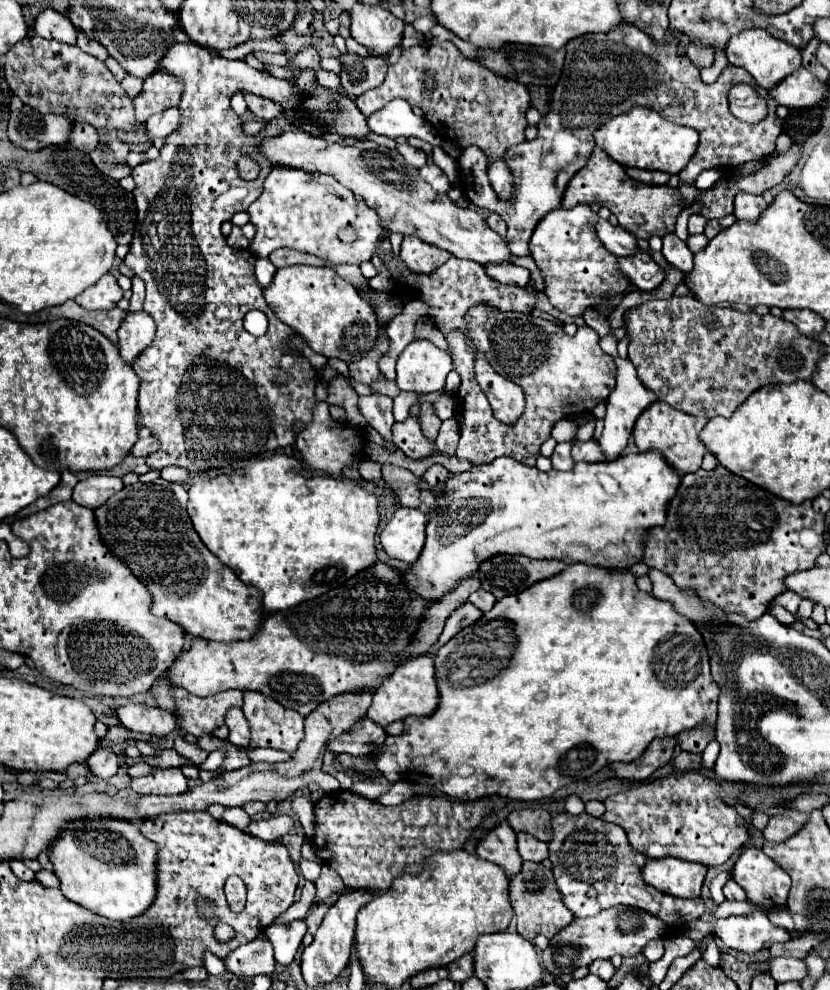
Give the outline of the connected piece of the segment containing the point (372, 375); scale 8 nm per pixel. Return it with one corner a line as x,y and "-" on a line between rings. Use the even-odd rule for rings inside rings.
388,337
378,339
376,345
374,345
374,349
372,349
366,357
362,357
362,359
356,361
356,363
350,363
350,373
352,373
352,377
354,377
356,381
360,381
360,383
372,383
372,381
376,381
376,379
382,379
382,373
380,373
380,369
378,369
378,359
380,359
388,349
390,349

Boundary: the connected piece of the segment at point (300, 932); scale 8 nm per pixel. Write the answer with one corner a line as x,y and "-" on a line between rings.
294,921
290,925
270,925
264,933
274,947
276,961
280,965
288,965
294,961
296,951
302,943
302,937
306,935
306,923

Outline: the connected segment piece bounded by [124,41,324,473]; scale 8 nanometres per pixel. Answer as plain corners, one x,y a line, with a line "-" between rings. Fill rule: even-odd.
174,43
164,59
160,61
160,65
164,67
164,71
180,77
184,81
184,93
182,93
182,101
180,101
180,127
170,133
166,137
166,145
162,147
160,151
160,157
154,159
154,161
148,161
148,163
142,163
138,167
134,167
134,181
136,181
136,189
134,189
134,201
136,201
136,211
138,211
138,221
136,221
136,231
134,231
134,239
132,239
132,245
130,245
130,253
126,255
124,263
144,281
146,285
146,299
144,299
144,307
142,311
148,313
154,321
156,321
156,335
154,335
154,341
152,345
140,355
140,359
132,365
132,369
136,371
138,379
140,379
140,397
138,397
138,411
140,411
140,421
144,427
148,427
152,431
152,435
162,443
162,449
158,453
152,453
148,459
146,459
146,465
150,469
164,469
168,465
178,465
178,467
184,467
188,469
190,473
198,473
198,471
208,471
208,469
232,469
232,467
238,467
240,463
244,461
250,461
250,459
256,459
260,455
264,455
266,451
276,451
276,449
282,449
286,445
292,445
294,439
296,439
296,433
294,433
294,425
296,423
302,423
304,427
308,423
312,423
312,409
316,405
316,397
314,397
314,387
316,387
316,381
318,381
318,375
316,371
312,369
310,361
300,353
300,351
292,351
292,349
286,349
284,343
290,341
296,331
288,325
284,325
282,321
276,319
276,315
272,313
272,309
266,305
264,301
264,295
262,295
262,287
260,283
256,281
256,275
254,275
254,261
252,261
252,253
248,249
234,249
226,243
222,231
220,231
220,225
224,221
230,221
234,217
234,213
238,211
246,211
262,193
264,189
264,179
268,177
268,173
272,171
272,163
264,157
264,153
260,151
260,145
262,145
262,139
258,135
246,135
244,129
242,129
242,119
232,111
230,107
230,99
234,93
254,93
254,95
260,95
260,97
268,98
276,103
279,103
284,110
284,113
296,120
299,123
300,129
306,131
308,135
316,135
320,137
324,133
324,129
320,125
314,125
314,121
310,119
304,119
298,117
297,111
302,101
302,97
306,95
304,91
300,91
296,85
292,85
290,81
284,81
284,79
276,79
272,77
270,73
264,73
264,71
258,71
258,69
252,69
250,65
246,65
244,61
228,61
224,57
220,57
216,51
210,51
206,47
200,47
200,45
190,45
190,43
-
242,153
248,153
252,155
262,171
258,175
256,181
244,181
240,179
238,171
236,171
236,159
242,155
-
252,309
258,309
262,311
266,317
268,317
268,323
270,323
270,329
266,331
266,335
262,337
254,337
250,335
242,321
244,321
244,315

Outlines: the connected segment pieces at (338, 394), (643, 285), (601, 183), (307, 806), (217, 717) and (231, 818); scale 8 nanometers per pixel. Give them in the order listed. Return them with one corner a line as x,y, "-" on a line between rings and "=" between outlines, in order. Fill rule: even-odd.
338,375
336,379
332,379
330,387
328,387
328,405
340,405
346,409
346,417
350,425
356,425
358,429
366,427
366,419
364,415
358,411
358,395
356,391
348,385
346,377
=
640,251
636,257
618,259
620,271
628,275
632,285
636,285
640,291
652,291
664,281
664,269
644,251
=
600,147
592,149
588,163
572,177
564,193
562,199
564,209
570,209
578,203
606,205
618,217
620,225
638,239
650,239
652,235
664,237
668,233
674,233
676,219
686,207
686,201
678,193
678,189
672,189
670,185
646,185
630,179
624,167
616,163
612,157
608,157
608,153
602,151
=
308,795
294,797
292,811
296,813
306,837
312,839
312,833
314,833
314,803
312,803
312,799
=
172,687
172,691
178,705
176,713
180,717
180,729
194,737
202,737
204,733
212,735
218,725
224,725
226,711
242,705
241,690
230,689
204,699
194,697
180,687
=
232,807
232,809
226,809
224,811
224,815
222,815
222,819
226,821
226,823
230,823
230,825
234,825
234,827
238,827
238,829
246,829
248,827
248,823
250,823
250,817
240,809
240,807

